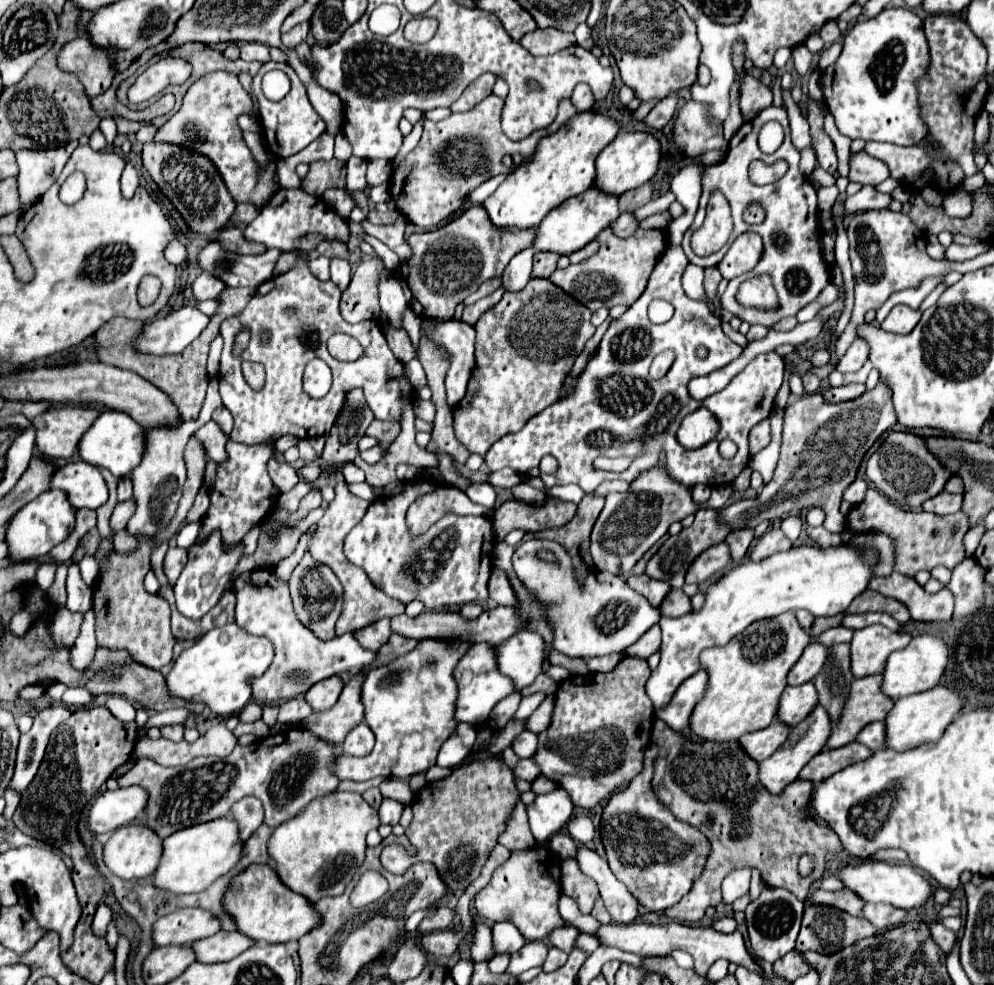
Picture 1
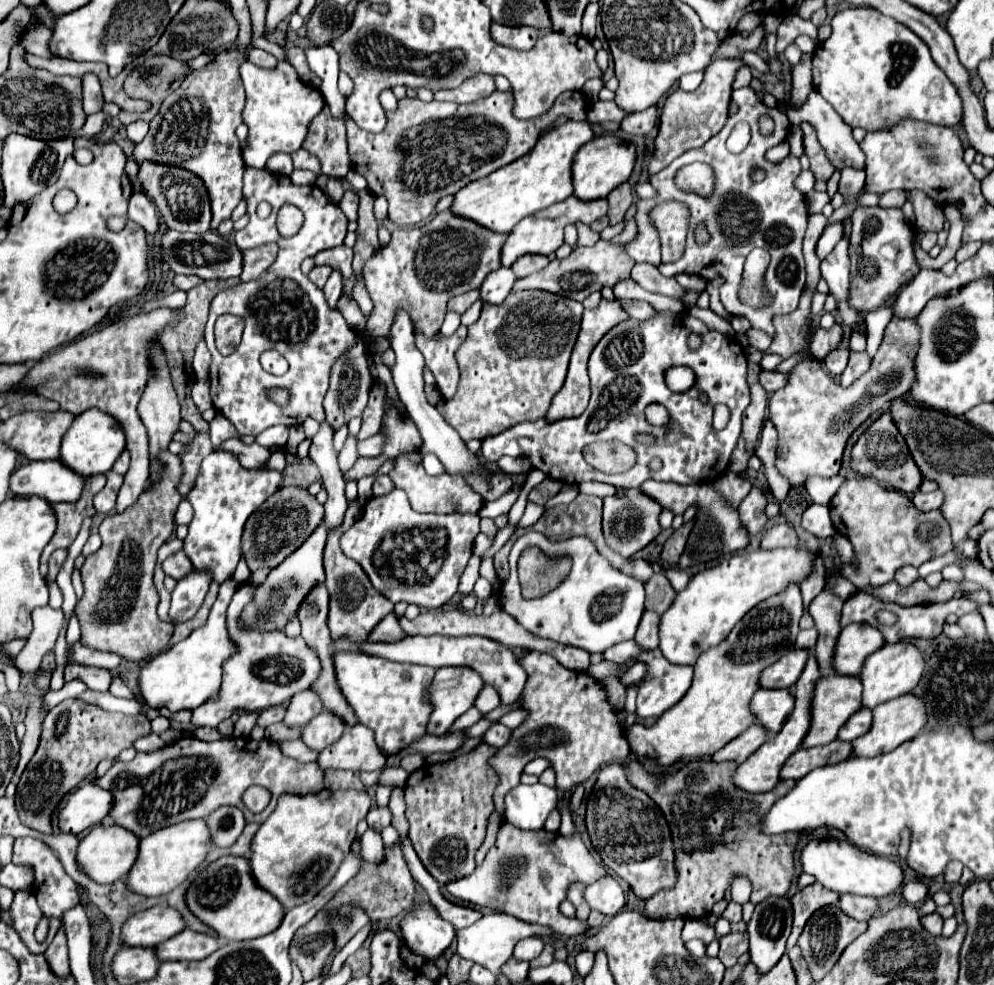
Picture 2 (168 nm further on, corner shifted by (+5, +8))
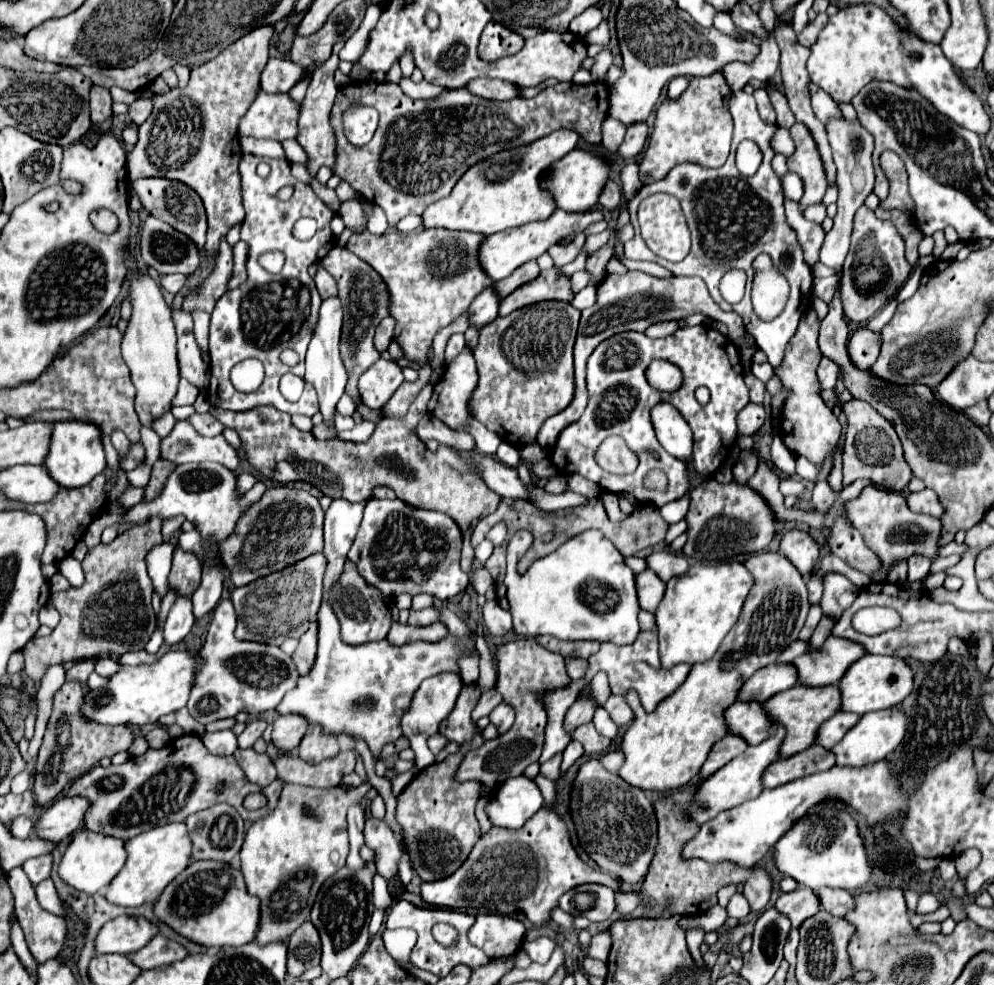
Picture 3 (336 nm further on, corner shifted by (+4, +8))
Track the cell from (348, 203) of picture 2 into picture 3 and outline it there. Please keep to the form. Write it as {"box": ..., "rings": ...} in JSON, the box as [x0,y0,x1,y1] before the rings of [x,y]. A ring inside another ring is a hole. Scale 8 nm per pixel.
{"box":[337,182,359,202],"rings":[[[341,182],[339,186],[337,186],[337,196],[339,196],[339,200],[341,202],[347,202],[347,200],[353,200],[353,198],[359,198],[357,196],[357,192],[351,188],[351,184],[349,182]]]}

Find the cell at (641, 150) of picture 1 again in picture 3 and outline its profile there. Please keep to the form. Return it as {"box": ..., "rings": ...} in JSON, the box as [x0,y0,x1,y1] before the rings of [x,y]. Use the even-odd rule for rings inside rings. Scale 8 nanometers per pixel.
{"box":[543,148,609,212],"rings":[[[575,148],[573,152],[569,152],[567,156],[563,156],[561,160],[557,160],[553,164],[553,168],[547,172],[543,184],[545,188],[553,194],[557,208],[567,210],[567,212],[585,212],[591,210],[601,196],[601,188],[607,184],[609,180],[609,160],[597,152],[587,152],[587,150],[579,150]]]}

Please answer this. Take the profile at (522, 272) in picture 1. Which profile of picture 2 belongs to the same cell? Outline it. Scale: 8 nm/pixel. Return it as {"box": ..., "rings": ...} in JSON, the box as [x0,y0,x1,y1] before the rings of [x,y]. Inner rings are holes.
{"box":[480,268,516,304],"rings":[[[498,268],[492,272],[480,286],[480,300],[484,304],[502,304],[512,290],[516,276],[512,276],[512,268]]]}

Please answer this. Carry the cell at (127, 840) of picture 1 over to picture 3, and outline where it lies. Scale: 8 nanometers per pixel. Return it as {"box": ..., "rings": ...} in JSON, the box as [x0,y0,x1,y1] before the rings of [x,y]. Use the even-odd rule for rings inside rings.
{"box":[59,830,125,894],"rings":[[[81,830],[73,836],[71,844],[63,854],[63,860],[59,864],[59,876],[69,886],[87,894],[95,894],[111,884],[113,876],[117,876],[123,864],[125,864],[125,840],[117,840],[115,836],[105,836],[101,832]]]}

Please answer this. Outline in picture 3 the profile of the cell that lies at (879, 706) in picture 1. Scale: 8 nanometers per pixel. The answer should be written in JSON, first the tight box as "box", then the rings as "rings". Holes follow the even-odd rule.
{"box":[763,684,841,758],"rings":[[[795,684],[793,688],[783,690],[783,692],[775,694],[773,698],[769,698],[767,702],[763,702],[763,708],[773,718],[775,724],[783,724],[787,728],[787,738],[783,740],[783,746],[781,746],[781,758],[789,758],[795,752],[801,752],[801,750],[813,746],[819,724],[829,720],[833,714],[841,712],[841,690],[833,684],[817,686],[817,688]]]}

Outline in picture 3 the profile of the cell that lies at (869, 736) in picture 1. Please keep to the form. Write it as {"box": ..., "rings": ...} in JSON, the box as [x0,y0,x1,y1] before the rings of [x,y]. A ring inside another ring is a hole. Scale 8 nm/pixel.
{"box":[817,712,861,748],"rings":[[[839,712],[831,716],[825,724],[821,724],[819,734],[817,734],[817,744],[823,748],[833,748],[833,744],[841,742],[845,732],[849,732],[849,728],[853,728],[853,724],[857,724],[859,718],[861,716],[853,712]]]}

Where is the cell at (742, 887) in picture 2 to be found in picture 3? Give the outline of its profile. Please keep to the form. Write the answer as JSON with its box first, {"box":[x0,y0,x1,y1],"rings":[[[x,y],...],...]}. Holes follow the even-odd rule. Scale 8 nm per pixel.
{"box":[727,892,751,920],"rings":[[[737,892],[737,894],[731,898],[731,902],[729,902],[729,906],[727,906],[727,912],[729,912],[729,918],[737,918],[737,920],[745,918],[745,916],[751,912],[749,902],[745,900],[745,896],[743,896],[741,892]]]}

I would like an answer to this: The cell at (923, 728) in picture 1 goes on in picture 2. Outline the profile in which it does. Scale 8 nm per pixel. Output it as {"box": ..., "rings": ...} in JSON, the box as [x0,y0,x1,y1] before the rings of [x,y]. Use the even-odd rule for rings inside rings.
{"box":[852,694,924,758],"rings":[[[912,694],[898,696],[896,700],[888,700],[888,702],[880,704],[880,708],[874,708],[872,714],[874,714],[874,720],[872,720],[868,734],[864,734],[852,742],[852,756],[872,758],[872,756],[890,752],[890,750],[898,748],[902,742],[914,740],[924,726],[924,704],[920,704],[920,700],[916,700],[916,696],[912,696]]]}

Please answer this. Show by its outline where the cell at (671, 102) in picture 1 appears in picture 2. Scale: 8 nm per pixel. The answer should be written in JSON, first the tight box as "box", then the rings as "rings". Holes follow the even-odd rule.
{"box":[622,106,656,136],"rings":[[[656,106],[644,110],[644,112],[634,112],[626,114],[622,120],[622,130],[634,136],[646,136],[656,124]]]}

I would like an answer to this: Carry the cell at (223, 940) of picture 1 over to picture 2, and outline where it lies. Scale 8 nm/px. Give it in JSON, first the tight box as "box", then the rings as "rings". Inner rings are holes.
{"box":[154,930,218,962],"rings":[[[182,930],[178,936],[172,936],[164,944],[154,948],[160,962],[168,960],[202,960],[218,948],[218,938],[208,934],[198,934],[192,930]]]}

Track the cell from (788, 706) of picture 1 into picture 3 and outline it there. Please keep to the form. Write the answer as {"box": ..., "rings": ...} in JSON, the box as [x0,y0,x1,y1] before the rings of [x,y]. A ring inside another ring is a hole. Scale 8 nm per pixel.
{"box":[725,702,773,744],"rings":[[[735,702],[725,710],[731,734],[739,734],[747,744],[761,744],[773,732],[773,720],[765,716],[761,702]]]}

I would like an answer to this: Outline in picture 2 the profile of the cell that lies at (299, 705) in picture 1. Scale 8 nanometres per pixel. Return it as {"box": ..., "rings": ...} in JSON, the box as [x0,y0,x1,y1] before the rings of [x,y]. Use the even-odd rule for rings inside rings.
{"box":[256,706,284,728],"rings":[[[284,706],[280,708],[268,708],[264,712],[258,714],[258,720],[256,720],[256,726],[262,726],[262,728],[268,728],[270,724],[274,722],[280,722],[284,718]]]}

